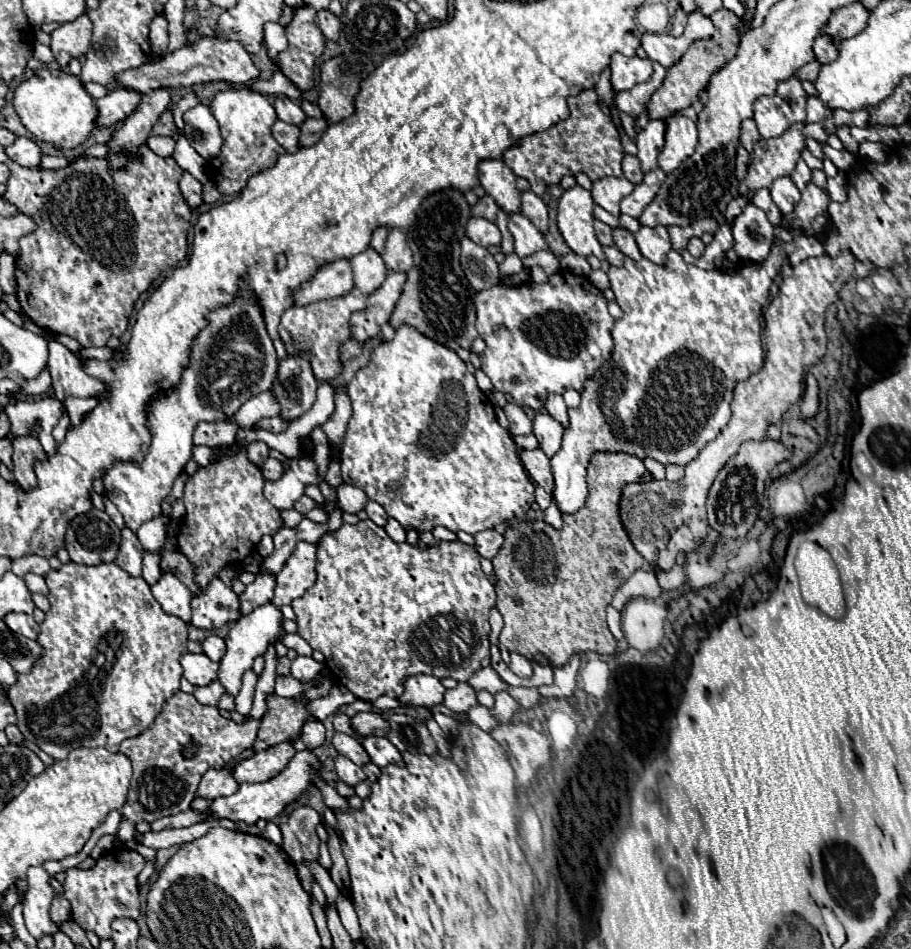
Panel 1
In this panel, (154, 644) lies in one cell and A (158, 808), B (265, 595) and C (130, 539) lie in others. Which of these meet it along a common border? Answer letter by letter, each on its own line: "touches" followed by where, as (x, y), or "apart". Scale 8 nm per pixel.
A: touches (152, 721)
B: apart
C: touches (126, 570)

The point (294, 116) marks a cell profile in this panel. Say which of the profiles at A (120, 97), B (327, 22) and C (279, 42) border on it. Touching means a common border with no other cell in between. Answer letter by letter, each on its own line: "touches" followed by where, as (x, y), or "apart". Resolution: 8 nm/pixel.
A: apart
B: apart
C: apart

